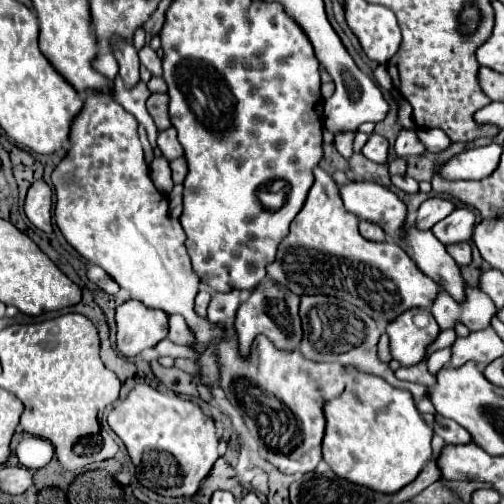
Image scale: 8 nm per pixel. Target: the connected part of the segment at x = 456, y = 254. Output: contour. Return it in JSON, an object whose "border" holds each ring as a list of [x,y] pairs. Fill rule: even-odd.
{"border":[[[451,243],[447,253],[457,261],[457,265],[467,265],[471,261],[471,247],[467,243]]]}

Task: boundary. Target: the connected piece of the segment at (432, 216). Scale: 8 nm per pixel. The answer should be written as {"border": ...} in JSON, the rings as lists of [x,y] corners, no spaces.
{"border":[[[429,197],[427,201],[421,203],[421,207],[417,211],[415,225],[419,229],[431,229],[435,223],[439,223],[441,219],[445,219],[453,209],[455,209],[455,205],[449,199]]]}

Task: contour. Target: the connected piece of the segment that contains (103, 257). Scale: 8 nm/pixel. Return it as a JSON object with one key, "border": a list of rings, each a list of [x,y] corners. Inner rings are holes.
{"border":[[[85,93],[83,113],[77,115],[71,127],[71,149],[67,157],[55,167],[51,179],[57,193],[55,221],[67,243],[89,263],[95,263],[111,275],[121,289],[127,289],[133,299],[141,301],[145,307],[155,307],[165,313],[179,313],[185,317],[195,343],[191,349],[197,353],[199,375],[209,377],[203,383],[211,389],[219,389],[219,361],[215,353],[217,341],[225,337],[225,329],[219,323],[211,323],[207,317],[195,313],[195,295],[199,291],[197,275],[193,273],[191,259],[185,249],[185,231],[179,219],[169,217],[167,195],[157,191],[149,177],[149,167],[143,157],[143,149],[137,137],[137,121],[129,115],[109,93]]]}

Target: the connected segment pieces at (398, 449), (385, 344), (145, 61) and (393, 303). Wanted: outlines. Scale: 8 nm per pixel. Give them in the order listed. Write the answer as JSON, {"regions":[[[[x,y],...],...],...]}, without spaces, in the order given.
{"regions":[[[[345,367],[345,391],[337,399],[325,401],[323,413],[325,413],[325,437],[323,437],[323,459],[329,463],[329,467],[347,481],[367,485],[369,489],[377,489],[381,493],[395,493],[403,485],[409,485],[429,461],[429,449],[431,449],[431,437],[433,429],[427,427],[421,413],[415,407],[413,395],[405,389],[397,389],[383,381],[377,375],[361,373],[355,367]]],[[[386,333],[382,334],[378,343],[378,356],[382,362],[389,363],[392,359],[390,355],[389,337]]],[[[149,45],[141,47],[139,59],[141,59],[141,65],[145,65],[153,75],[161,75],[161,59],[157,57],[157,53]]],[[[319,167],[313,169],[313,175],[315,175],[315,183],[307,195],[307,201],[305,201],[303,209],[297,213],[297,217],[293,219],[289,235],[279,243],[277,259],[267,267],[267,275],[297,295],[341,297],[341,299],[361,307],[379,325],[387,325],[389,321],[393,321],[393,317],[397,317],[399,313],[403,313],[405,309],[411,309],[411,307],[429,309],[429,305],[433,305],[433,297],[437,297],[437,291],[439,291],[435,281],[425,277],[413,265],[409,255],[395,241],[383,241],[383,243],[367,241],[359,233],[359,227],[357,227],[359,219],[343,207],[339,187],[331,179],[331,175]]]]}

